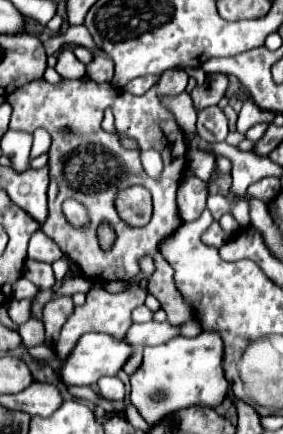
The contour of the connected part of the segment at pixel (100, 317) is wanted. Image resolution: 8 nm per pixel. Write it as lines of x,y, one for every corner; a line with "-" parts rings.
142,256
140,258
140,272
128,280
128,288
124,292
118,294
110,294
104,288
92,288
86,294
86,302
82,306
74,306
74,312
68,316
66,324
60,330
60,336
54,344
54,354
58,360
64,360
66,354
70,354
70,348
74,348
74,342
86,334
86,332
104,332
110,334
114,338
122,338
126,334
126,330
132,326
132,310
136,306
142,306
146,300
146,290
140,288
140,282
144,280
144,276
152,276
154,274
154,260
152,256

